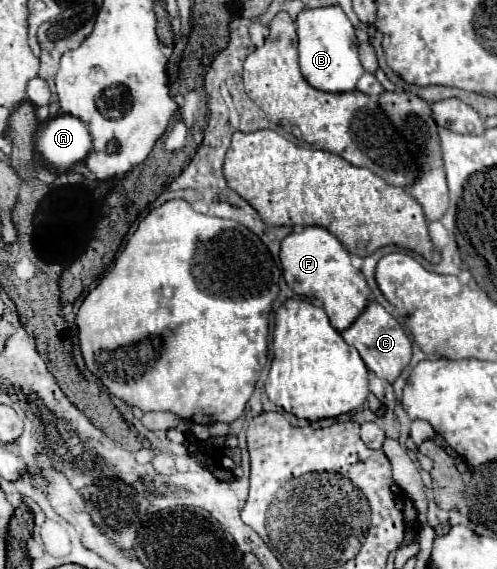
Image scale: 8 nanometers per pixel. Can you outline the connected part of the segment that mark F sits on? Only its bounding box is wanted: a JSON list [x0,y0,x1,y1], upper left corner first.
[280,226,370,332]

